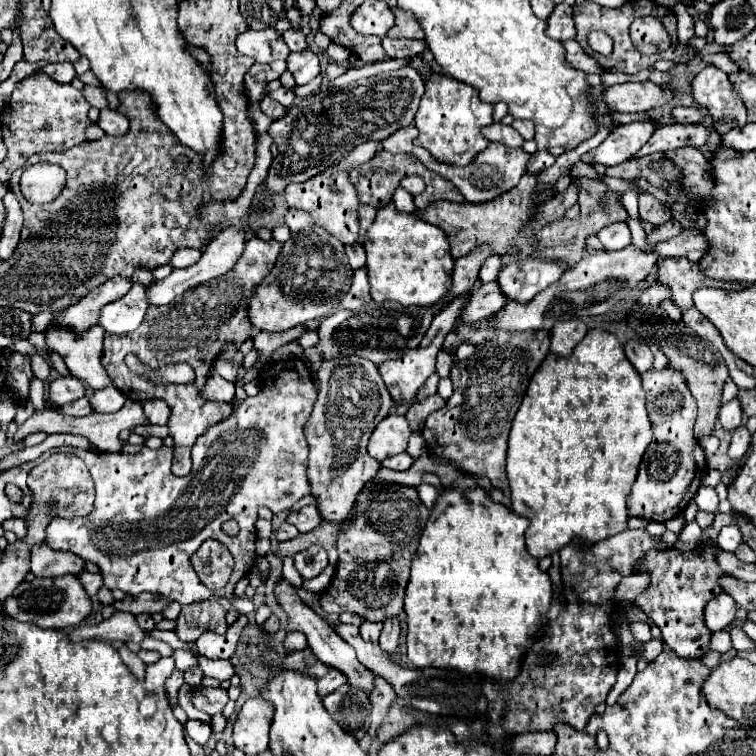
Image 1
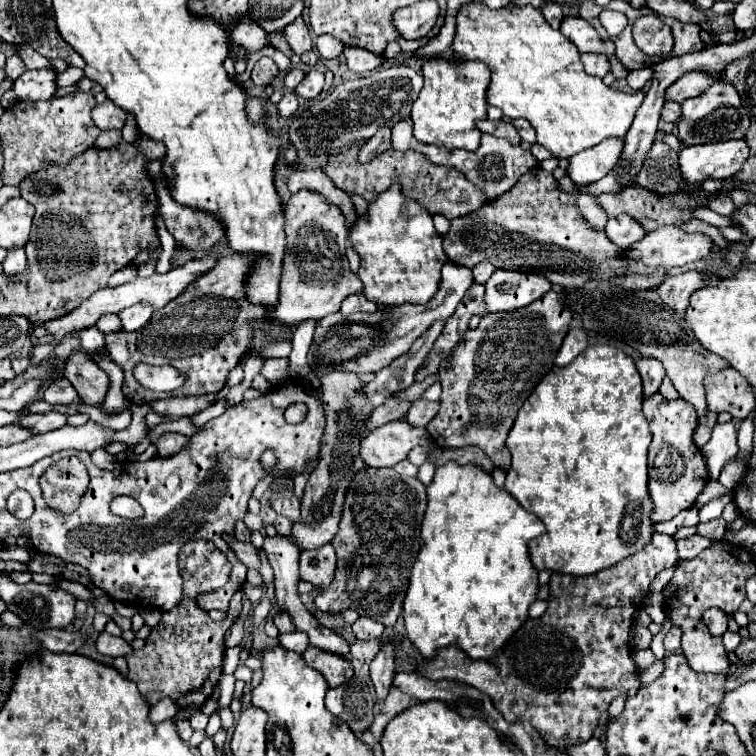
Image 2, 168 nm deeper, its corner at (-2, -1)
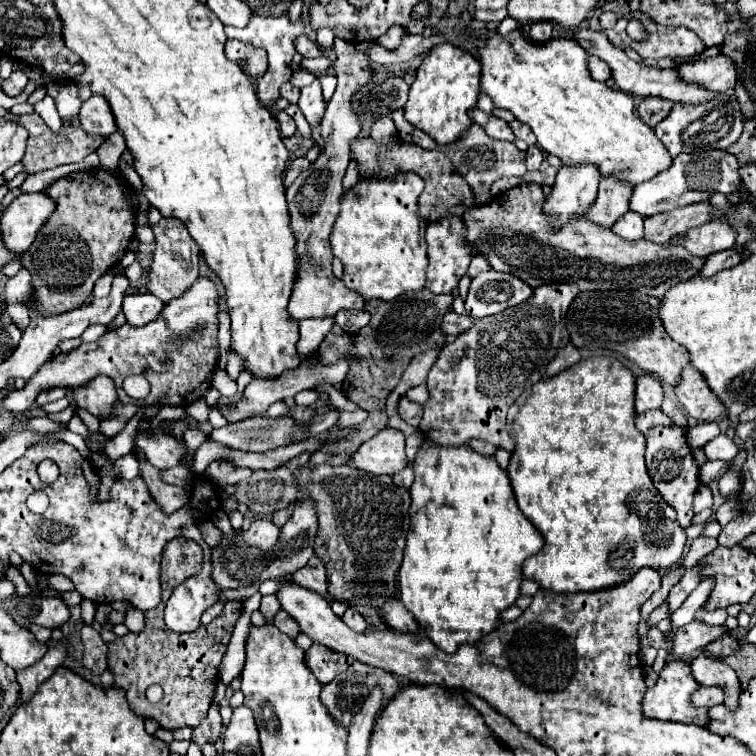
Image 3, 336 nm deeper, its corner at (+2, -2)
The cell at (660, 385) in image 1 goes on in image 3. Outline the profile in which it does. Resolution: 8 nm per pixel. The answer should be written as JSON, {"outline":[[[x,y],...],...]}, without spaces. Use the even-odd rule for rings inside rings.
{"outline":[[[655,408],[653,412],[637,414],[637,428],[647,438],[645,462],[647,462],[647,472],[651,476],[651,480],[653,480],[655,488],[659,490],[659,494],[663,496],[663,500],[675,508],[677,522],[681,524],[681,528],[687,528],[693,518],[693,510],[691,510],[693,496],[699,488],[699,464],[693,458],[693,452],[687,444],[685,430],[681,426],[677,426],[659,408]]]}

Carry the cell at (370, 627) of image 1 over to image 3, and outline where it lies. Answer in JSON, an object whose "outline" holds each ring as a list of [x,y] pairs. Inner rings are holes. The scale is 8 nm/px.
{"outline":[[[347,608],[345,616],[343,616],[343,622],[345,622],[351,630],[355,630],[355,632],[365,632],[365,630],[367,630],[365,618],[363,618],[355,608]]]}

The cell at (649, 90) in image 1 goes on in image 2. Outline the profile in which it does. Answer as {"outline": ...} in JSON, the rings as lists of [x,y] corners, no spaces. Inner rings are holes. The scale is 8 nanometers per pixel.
{"outline":[[[689,71],[669,87],[665,97],[675,99],[677,103],[683,103],[689,97],[701,95],[705,89],[709,89],[713,83],[719,83],[719,81],[725,81],[723,75],[709,75],[709,73],[703,73],[703,71]]]}

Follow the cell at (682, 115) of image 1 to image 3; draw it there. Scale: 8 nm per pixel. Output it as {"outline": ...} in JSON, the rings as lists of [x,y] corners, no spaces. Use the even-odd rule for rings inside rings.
{"outline":[[[651,96],[641,100],[641,104],[637,106],[637,112],[649,128],[655,128],[671,112],[671,108],[673,108],[671,100],[661,100],[657,96]]]}

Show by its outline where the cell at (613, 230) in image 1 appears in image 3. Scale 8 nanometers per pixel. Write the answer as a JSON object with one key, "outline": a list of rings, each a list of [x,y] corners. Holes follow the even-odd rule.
{"outline":[[[625,212],[617,224],[611,228],[617,236],[625,240],[641,240],[643,238],[643,216],[637,216],[635,212]]]}

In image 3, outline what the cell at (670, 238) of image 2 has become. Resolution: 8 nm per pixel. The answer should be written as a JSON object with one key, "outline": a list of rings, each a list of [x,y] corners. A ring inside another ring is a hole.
{"outline":[[[715,220],[703,224],[701,228],[689,228],[689,232],[685,232],[685,236],[677,236],[673,244],[685,246],[693,256],[707,258],[709,254],[733,248],[735,238],[735,230],[731,230],[725,220]]]}

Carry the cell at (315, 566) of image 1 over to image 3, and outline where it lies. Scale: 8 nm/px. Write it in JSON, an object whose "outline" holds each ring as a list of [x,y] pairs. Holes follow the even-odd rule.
{"outline":[[[313,556],[307,566],[299,568],[291,580],[295,584],[301,584],[303,588],[309,588],[317,594],[327,594],[327,572],[325,572],[325,566],[321,564],[321,560],[317,560],[317,556]]]}

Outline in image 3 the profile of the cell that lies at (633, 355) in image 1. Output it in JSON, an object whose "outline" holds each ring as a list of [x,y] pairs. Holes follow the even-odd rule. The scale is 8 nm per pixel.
{"outline":[[[643,374],[637,378],[637,394],[635,394],[635,410],[637,414],[659,408],[663,400],[663,386],[661,380],[653,374]]]}

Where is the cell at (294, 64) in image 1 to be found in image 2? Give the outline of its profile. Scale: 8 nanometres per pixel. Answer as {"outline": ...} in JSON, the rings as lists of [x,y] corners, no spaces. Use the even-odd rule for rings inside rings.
{"outline":[[[315,69],[309,71],[307,77],[303,79],[303,83],[295,91],[297,91],[299,97],[303,97],[307,101],[315,99],[323,91],[323,73],[321,71],[315,71]]]}

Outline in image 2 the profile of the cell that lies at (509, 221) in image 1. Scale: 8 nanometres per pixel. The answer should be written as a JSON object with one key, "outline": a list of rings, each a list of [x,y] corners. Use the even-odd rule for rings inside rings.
{"outline":[[[541,167],[527,171],[511,191],[487,201],[485,209],[485,217],[465,217],[463,231],[451,227],[447,233],[445,253],[453,263],[475,267],[481,261],[491,261],[497,269],[543,275],[551,285],[567,289],[583,287],[595,279],[615,279],[615,285],[623,289],[655,289],[669,273],[663,267],[653,269],[645,263],[621,259],[627,249],[611,243],[605,229],[593,229],[581,215],[573,195],[559,191],[555,177]]]}

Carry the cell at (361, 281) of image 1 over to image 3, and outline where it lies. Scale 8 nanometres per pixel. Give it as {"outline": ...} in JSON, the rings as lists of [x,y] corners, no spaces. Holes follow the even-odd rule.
{"outline":[[[341,310],[335,314],[335,324],[341,326],[349,334],[357,334],[365,324],[369,322],[369,312],[367,310]]]}

